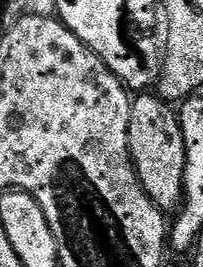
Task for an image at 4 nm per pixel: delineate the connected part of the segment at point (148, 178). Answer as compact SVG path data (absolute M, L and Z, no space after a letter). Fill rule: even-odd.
M142 93L131 102L128 145L134 168L144 193L163 213L174 213L184 202L184 169L186 146L182 136L182 124L177 110L167 100L154 93Z

